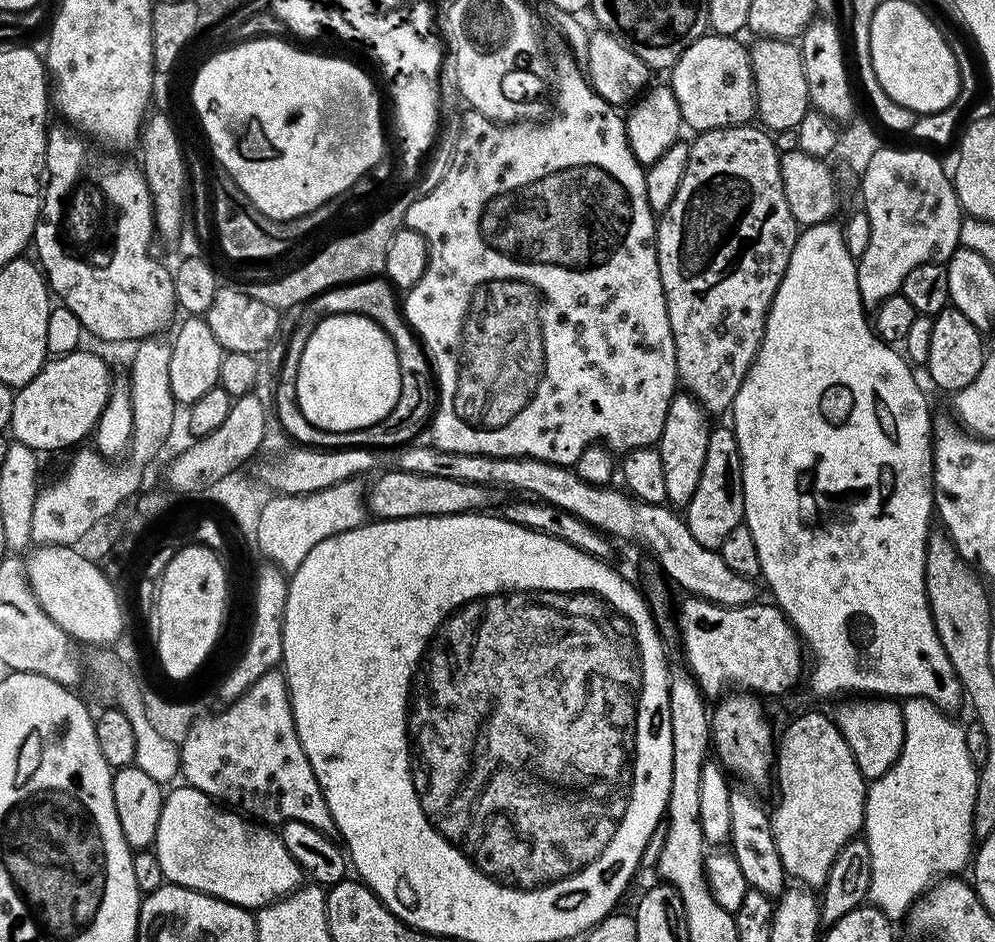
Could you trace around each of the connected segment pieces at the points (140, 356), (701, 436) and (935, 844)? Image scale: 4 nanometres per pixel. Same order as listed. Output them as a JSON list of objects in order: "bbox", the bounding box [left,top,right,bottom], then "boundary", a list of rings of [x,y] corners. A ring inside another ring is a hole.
[{"bbox":[28,337,178,547],"boundary":[[[148,337],[145,340],[139,341],[135,345],[135,352],[132,356],[132,362],[130,364],[130,376],[126,378],[126,383],[128,389],[131,391],[131,405],[134,408],[134,430],[131,434],[131,446],[126,454],[126,461],[128,460],[128,464],[120,464],[124,462],[118,463],[110,463],[105,460],[105,458],[97,452],[95,449],[89,448],[89,450],[82,450],[75,454],[74,458],[71,460],[64,476],[52,486],[44,489],[44,487],[37,493],[36,500],[34,504],[33,517],[28,522],[28,528],[30,528],[30,538],[32,540],[32,544],[36,546],[46,546],[46,545],[66,545],[71,547],[74,543],[76,543],[79,538],[87,532],[90,527],[102,520],[108,520],[110,517],[113,517],[112,514],[117,510],[118,506],[126,501],[131,495],[131,498],[141,489],[139,488],[142,478],[144,476],[144,470],[146,466],[161,452],[164,444],[167,442],[173,428],[174,422],[176,420],[176,411],[178,411],[178,405],[176,400],[173,398],[173,391],[170,390],[170,374],[169,374],[169,364],[170,364],[170,354],[172,353],[172,347],[167,342],[162,342],[163,339],[159,337]]]},{"bbox":[659,391,710,509],"boundary":[[[677,391],[670,402],[670,410],[666,410],[666,426],[662,426],[659,449],[662,454],[662,467],[666,477],[667,503],[673,509],[687,509],[690,498],[694,498],[694,490],[698,490],[698,478],[702,478],[702,466],[706,462],[706,446],[710,442],[709,413],[687,391]]]},{"bbox":[863,696,978,922],"boundary":[[[913,696],[905,699],[902,704],[904,710],[904,741],[902,742],[902,754],[898,754],[898,762],[882,774],[882,778],[871,781],[868,784],[868,795],[864,797],[864,827],[863,839],[870,846],[870,886],[868,887],[868,900],[871,907],[882,910],[886,918],[893,922],[903,921],[908,915],[910,905],[917,900],[923,892],[928,891],[937,880],[960,874],[964,867],[969,867],[974,856],[974,837],[972,835],[972,819],[974,818],[974,798],[976,797],[976,777],[978,768],[972,764],[970,754],[967,753],[966,738],[964,737],[965,725],[955,724],[947,711],[941,710],[932,700],[926,700],[922,696]]]}]

